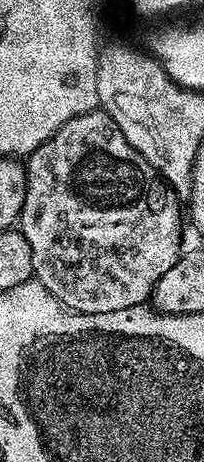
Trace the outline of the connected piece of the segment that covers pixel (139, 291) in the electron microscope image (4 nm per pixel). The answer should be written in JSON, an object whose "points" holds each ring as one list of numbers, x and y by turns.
{"points":[[97,108,85,114,73,114,72,119,62,124,54,132,52,138,47,138,42,145,35,147,27,155,26,169,26,200,20,210,18,229,30,240,32,253,32,273,35,281,47,290,51,297,61,302,70,311,78,314,119,314,135,306,144,306,152,297,154,284,162,280,162,276,179,260,182,253,180,246,180,212,182,216,182,202,175,190,164,181,163,176,150,165,144,157,132,147,122,136,118,124,103,109]]}

